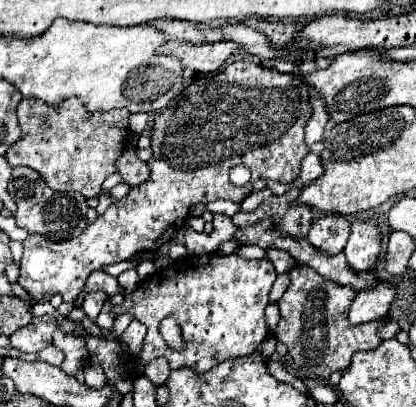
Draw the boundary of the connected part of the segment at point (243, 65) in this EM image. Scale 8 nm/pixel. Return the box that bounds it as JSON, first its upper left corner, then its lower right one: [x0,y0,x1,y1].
[19,60,311,302]

